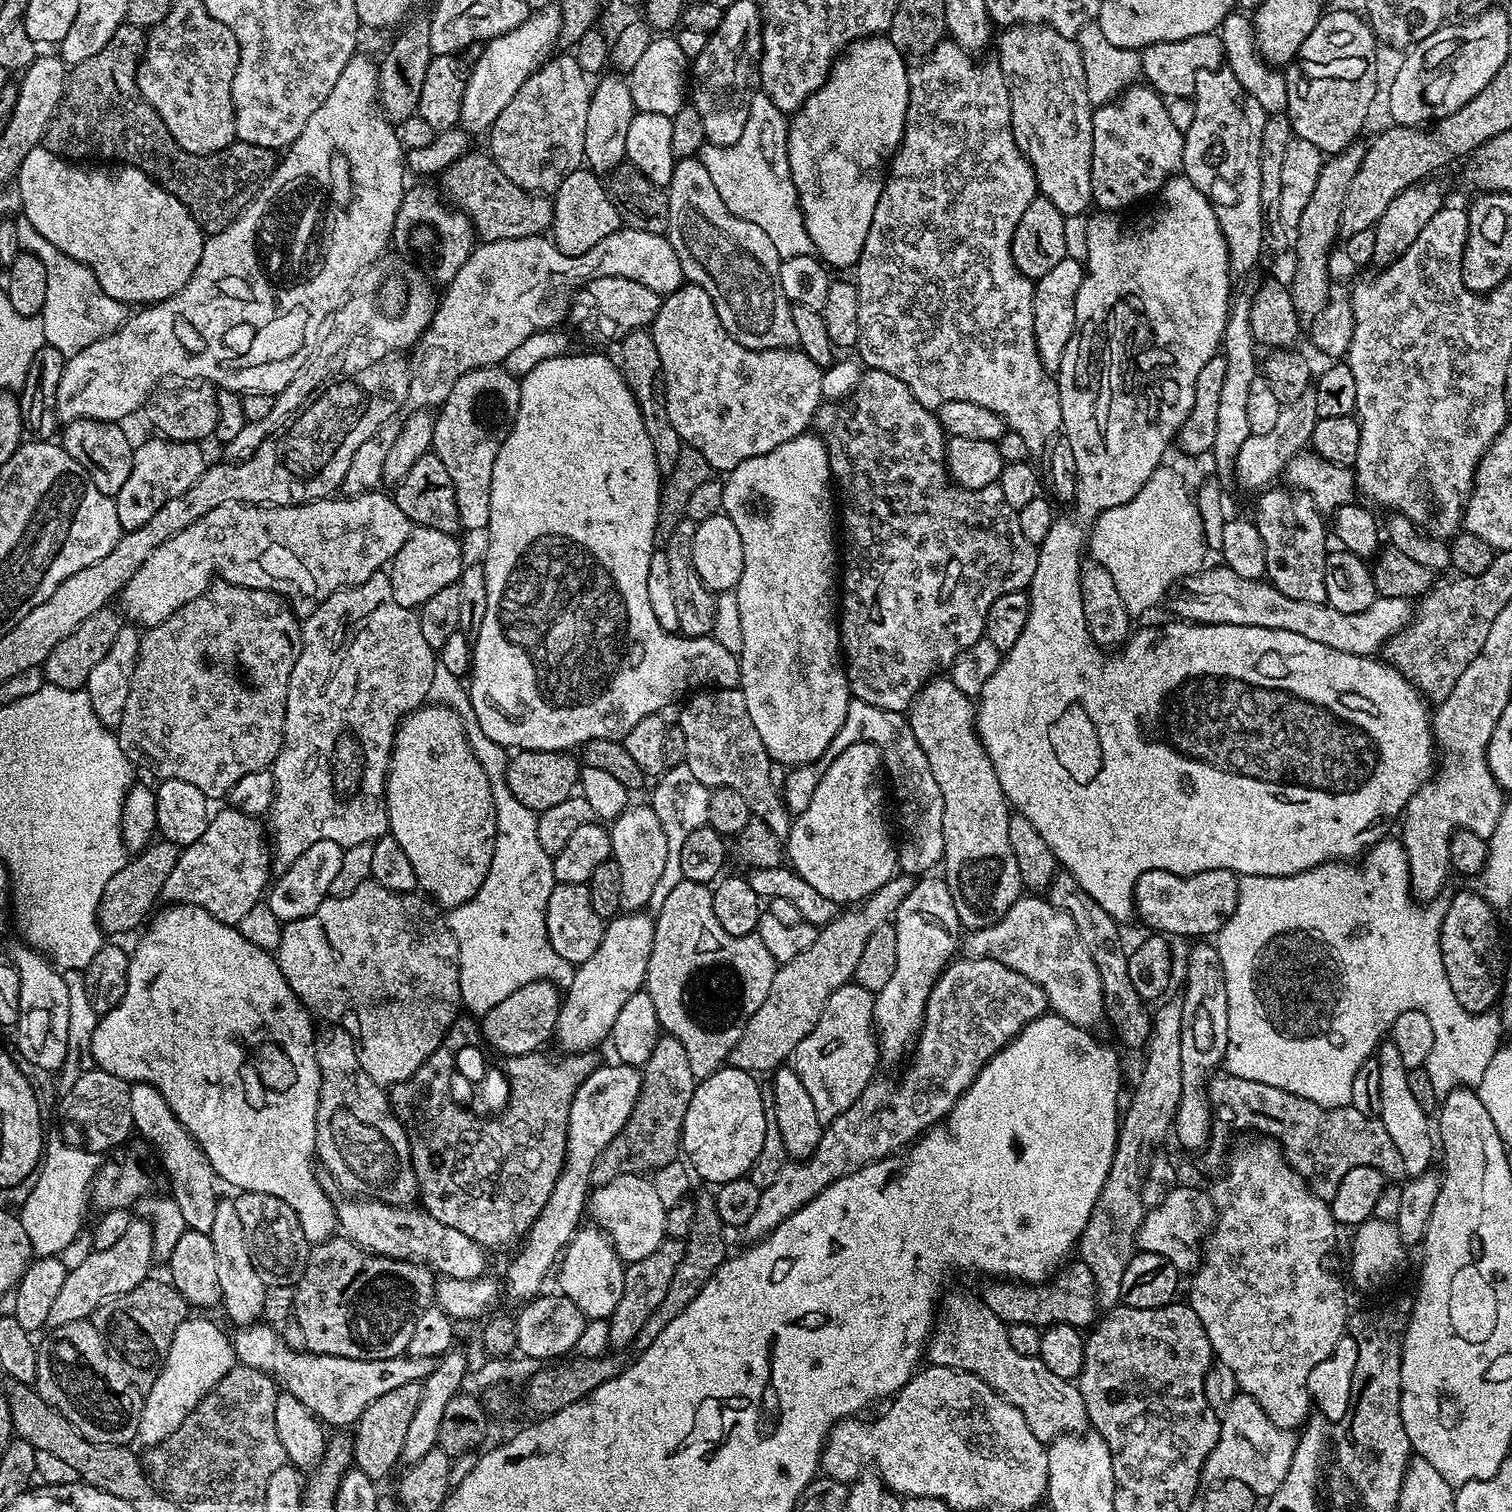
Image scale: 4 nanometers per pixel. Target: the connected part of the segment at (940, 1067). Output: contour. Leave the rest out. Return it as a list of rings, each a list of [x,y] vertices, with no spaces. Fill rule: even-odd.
[[[990,956],[963,959],[953,959],[932,988],[926,1002],[924,1024],[920,1027],[920,1035],[916,1037],[914,1045],[916,1057],[913,1058],[908,1073],[897,1084],[892,1080],[880,1080],[881,1078],[869,1080],[866,1090],[854,1098],[854,1106],[850,1106],[850,1110],[827,1121],[822,1138],[811,1156],[789,1159],[782,1166],[777,1180],[761,1191],[758,1207],[754,1209],[750,1222],[744,1224],[742,1232],[749,1236],[749,1241],[755,1242],[773,1232],[787,1216],[802,1210],[802,1206],[810,1203],[821,1190],[847,1172],[857,1172],[874,1160],[883,1160],[885,1156],[899,1153],[900,1147],[903,1149],[911,1145],[929,1128],[941,1123],[956,1105],[956,1099],[972,1085],[984,1063],[994,1053],[1001,1052],[1022,1031],[1025,1024],[1049,1011],[1048,999],[1042,986],[1018,974],[1018,970],[1012,970],[1010,966],[993,960]]]

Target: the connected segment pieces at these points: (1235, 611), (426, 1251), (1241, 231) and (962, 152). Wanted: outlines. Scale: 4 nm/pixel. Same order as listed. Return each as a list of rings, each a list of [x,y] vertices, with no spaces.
[[[1208,566],[1195,576],[1185,576],[1179,587],[1168,593],[1167,604],[1176,615],[1173,617],[1184,622],[1258,626],[1270,630],[1281,628],[1302,634],[1302,638],[1322,642],[1322,646],[1330,646],[1330,650],[1359,656],[1379,653],[1384,643],[1403,630],[1414,615],[1413,605],[1408,600],[1381,595],[1377,595],[1373,604],[1358,614],[1342,614],[1342,610],[1334,610],[1328,603],[1298,602],[1298,598],[1286,598],[1286,594],[1270,582],[1247,580],[1223,566]]]
[[[378,1198],[344,1199],[348,1200],[338,1204],[339,1231],[364,1251],[393,1256],[395,1260],[423,1262],[441,1277],[450,1279],[478,1279],[485,1275],[485,1249],[462,1234],[462,1230],[438,1222],[429,1212],[416,1206],[383,1204]]]
[[[1227,66],[1211,68],[1198,74],[1196,95],[1194,97],[1194,122],[1190,122],[1184,133],[1184,166],[1183,175],[1187,176],[1210,202],[1214,210],[1214,218],[1218,218],[1218,226],[1222,226],[1222,234],[1226,238],[1230,270],[1233,277],[1244,276],[1260,260],[1260,251],[1265,251],[1264,222],[1262,205],[1259,202],[1261,193],[1261,171],[1259,170],[1259,150],[1262,145],[1262,132],[1266,114],[1262,106],[1258,106],[1258,98],[1250,98],[1250,94],[1234,78]]]
[[[945,38],[933,52],[929,52],[927,56],[909,67],[910,94],[904,136],[900,139],[900,147],[890,161],[884,189],[878,198],[878,206],[874,206],[874,222],[870,222],[870,234],[866,234],[860,260],[854,266],[860,327],[855,351],[860,352],[868,368],[877,368],[886,374],[894,374],[894,378],[906,382],[906,386],[910,386],[914,398],[918,398],[922,406],[933,410],[939,410],[946,402],[974,402],[978,406],[986,406],[986,410],[994,410],[994,414],[1001,416],[1011,431],[1022,434],[1022,442],[1026,442],[1029,453],[1036,454],[1040,451],[1043,453],[1057,439],[1055,436],[1058,436],[1064,427],[1060,386],[1053,377],[1052,380],[1048,377],[1051,376],[1049,369],[1041,362],[1036,349],[1033,281],[1027,280],[1021,274],[1018,266],[1014,266],[1012,257],[1012,239],[1018,226],[1018,218],[1022,218],[1026,206],[1030,206],[1030,202],[1038,194],[1036,175],[1032,163],[1018,151],[1014,142],[1008,83],[1004,80],[999,63],[975,64],[972,60],[975,59],[969,53],[964,52],[950,38]]]

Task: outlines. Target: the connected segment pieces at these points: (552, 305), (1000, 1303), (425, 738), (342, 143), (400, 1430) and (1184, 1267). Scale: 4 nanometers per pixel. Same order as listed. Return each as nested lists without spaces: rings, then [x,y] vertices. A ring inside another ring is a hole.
[[[621,227],[610,238],[602,238],[594,250],[586,250],[581,256],[567,256],[556,248],[551,239],[543,235],[510,238],[508,241],[490,241],[477,243],[473,247],[470,258],[454,279],[447,281],[448,288],[439,297],[436,312],[432,315],[430,326],[420,339],[416,341],[410,352],[410,390],[408,391],[409,409],[432,410],[444,403],[450,394],[454,382],[475,368],[500,366],[507,361],[510,350],[514,350],[521,342],[526,342],[530,334],[537,330],[552,330],[560,319],[565,319],[569,307],[569,297],[559,296],[568,284],[583,286],[589,280],[603,276],[630,278],[634,282],[642,282],[642,286],[650,286],[650,290],[661,294],[677,292],[686,277],[682,270],[682,262],[678,262],[678,254],[674,254],[674,246],[670,246],[667,235],[646,234],[642,230]]]
[[[1075,1263],[1061,1267],[1054,1278],[1035,1286],[1023,1282],[988,1282],[992,1284],[985,1286],[982,1303],[990,1306],[1007,1325],[1025,1324],[1043,1330],[1052,1324],[1065,1324],[1081,1330],[1091,1329],[1098,1320],[1094,1274],[1090,1274],[1090,1266]]]
[[[429,703],[427,706],[417,708],[414,712],[409,712],[400,721],[400,727],[396,730],[396,740],[392,744],[392,761],[388,764],[388,781],[384,787],[384,807],[388,810],[388,832],[398,840],[401,850],[405,851],[406,856],[410,858],[419,887],[444,910],[451,910],[470,902],[470,898],[474,898],[478,894],[482,882],[486,882],[486,874],[490,870],[490,862],[494,858],[496,815],[486,770],[482,770],[482,766],[478,766],[478,758],[474,758],[474,754],[470,750],[470,742],[464,733],[464,724],[455,710],[446,708],[443,704]]]
[[[363,54],[354,55],[350,58],[350,62],[346,62],[346,70],[342,70],[338,82],[334,82],[334,90],[330,90],[326,102],[322,102],[322,106],[318,106],[318,110],[310,114],[310,122],[306,122],[302,134],[283,153],[271,178],[264,183],[264,189],[256,195],[255,200],[244,209],[237,220],[226,226],[226,230],[205,239],[202,258],[190,282],[186,282],[186,286],[182,286],[178,294],[174,294],[169,300],[159,300],[157,304],[150,304],[133,311],[118,331],[111,332],[109,336],[98,342],[90,342],[86,350],[67,357],[54,401],[57,421],[124,422],[131,412],[136,412],[139,408],[141,411],[147,405],[152,393],[167,381],[164,380],[167,376],[176,376],[172,378],[179,378],[184,382],[207,382],[217,389],[237,394],[249,390],[275,394],[284,389],[286,382],[290,382],[290,378],[294,378],[298,370],[302,370],[302,366],[308,360],[308,352],[305,349],[309,347],[310,342],[318,338],[318,330],[322,322],[326,322],[331,312],[343,306],[344,299],[359,280],[361,272],[370,267],[378,257],[385,255],[387,248],[384,247],[387,246],[388,240],[390,244],[393,239],[396,215],[406,191],[406,183],[404,184],[406,149],[400,144],[400,133],[394,127],[393,121],[380,111],[377,71],[377,61],[375,59],[372,61],[370,57]]]
[[[419,1383],[398,1386],[394,1390],[382,1394],[361,1414],[354,1425],[356,1436],[351,1437],[352,1459],[355,1467],[362,1470],[374,1482],[380,1482],[383,1476],[392,1472],[395,1464],[401,1463],[402,1445],[406,1442],[410,1422],[414,1419],[414,1410],[418,1410],[418,1402],[422,1398],[422,1390]]]
[[[1176,1186],[1168,1191],[1157,1208],[1145,1211],[1144,1221],[1136,1235],[1136,1246],[1139,1251],[1170,1258],[1170,1262],[1174,1262],[1181,1273],[1188,1274],[1199,1265],[1206,1234],[1211,1232],[1215,1223],[1216,1207],[1207,1191],[1199,1192],[1196,1188]]]

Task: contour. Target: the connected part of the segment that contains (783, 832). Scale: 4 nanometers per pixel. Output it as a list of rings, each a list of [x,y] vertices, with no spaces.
[[[739,687],[734,688],[708,688],[692,697],[681,710],[678,724],[682,732],[684,742],[684,763],[690,768],[694,777],[702,782],[708,789],[730,788],[737,790],[744,797],[746,804],[750,806],[753,817],[766,822],[774,835],[781,840],[787,839],[791,828],[792,814],[784,804],[779,787],[774,784],[772,768],[774,761],[762,743],[754,722],[751,721],[750,712],[747,709],[745,695]]]

